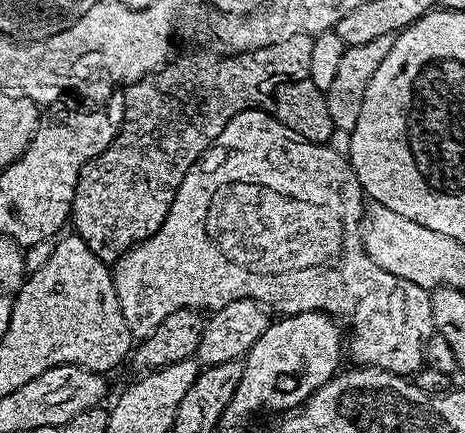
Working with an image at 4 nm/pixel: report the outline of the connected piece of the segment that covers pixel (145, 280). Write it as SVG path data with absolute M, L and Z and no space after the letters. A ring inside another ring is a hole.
M245 109L236 114L190 168L184 183L180 183L160 231L147 241L139 241L113 266L114 290L131 334L138 339L148 336L172 311L213 311L233 301L256 301L278 315L328 313L335 319L346 317L348 357L355 366L383 369L405 378L423 368L424 350L435 336L431 290L384 271L367 255L362 244L362 184L349 160L330 147L291 135L286 126L262 109ZM222 181L276 187L278 191L324 203L342 213L346 223L344 269L262 273L240 263L236 257L232 259L226 251L212 247L206 241L206 201Z

